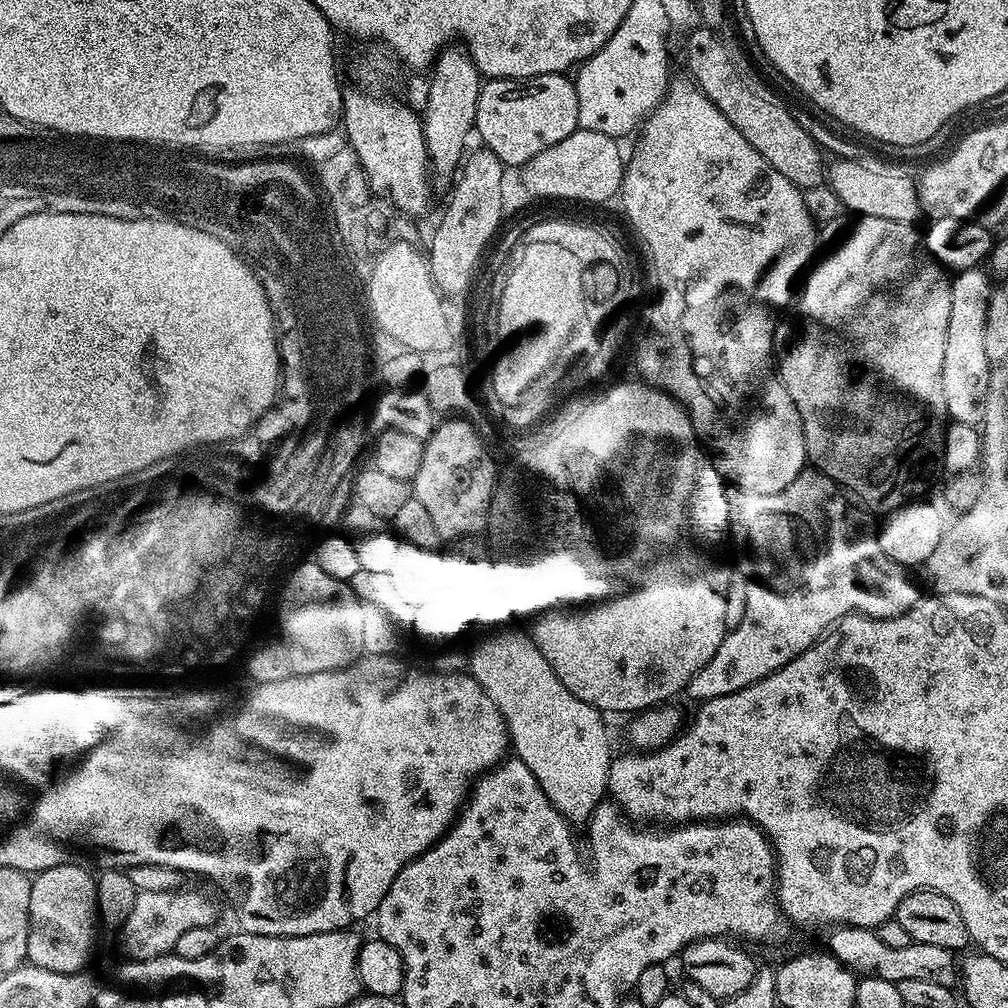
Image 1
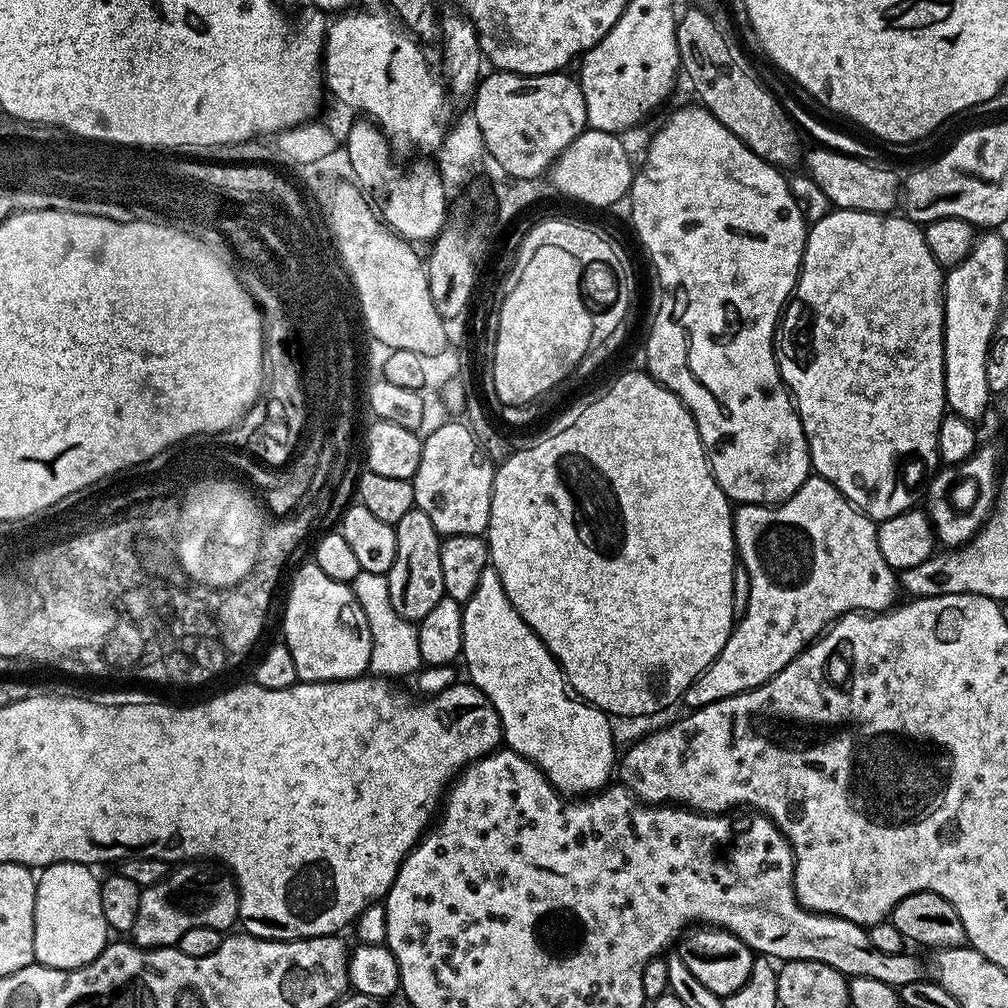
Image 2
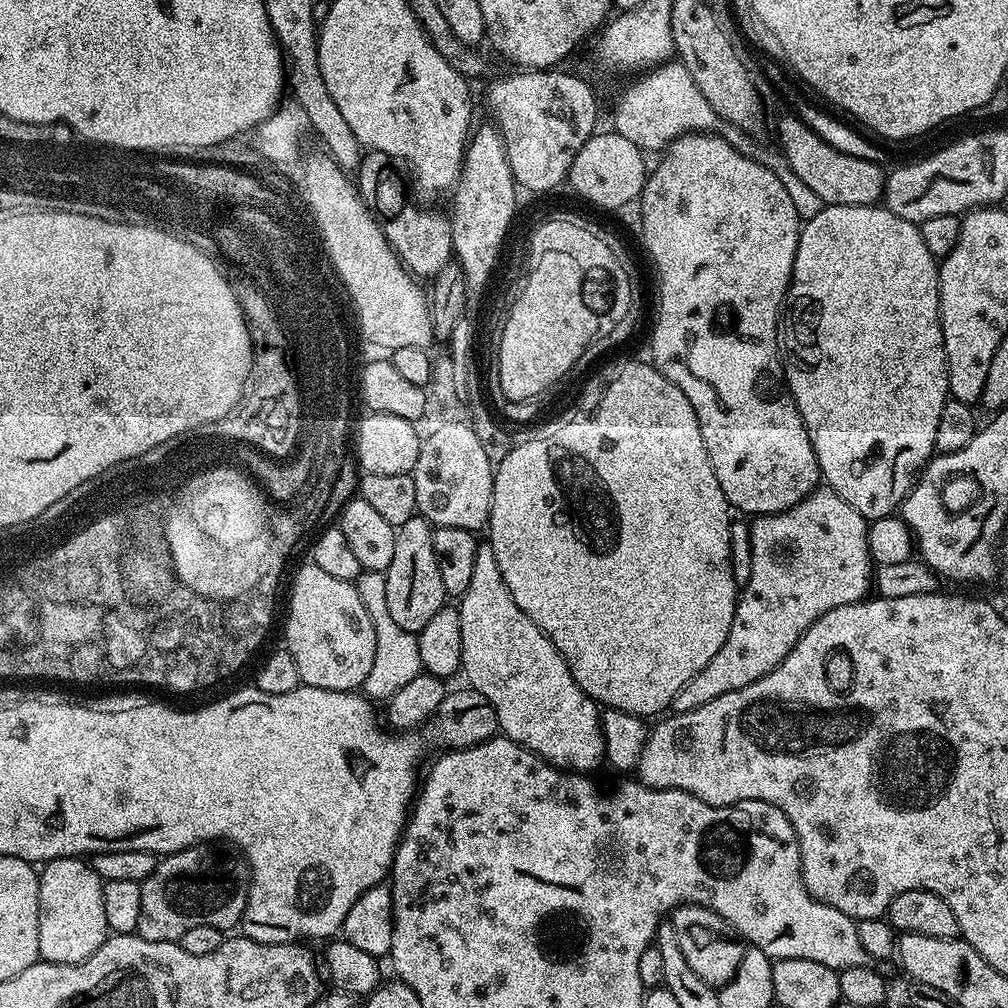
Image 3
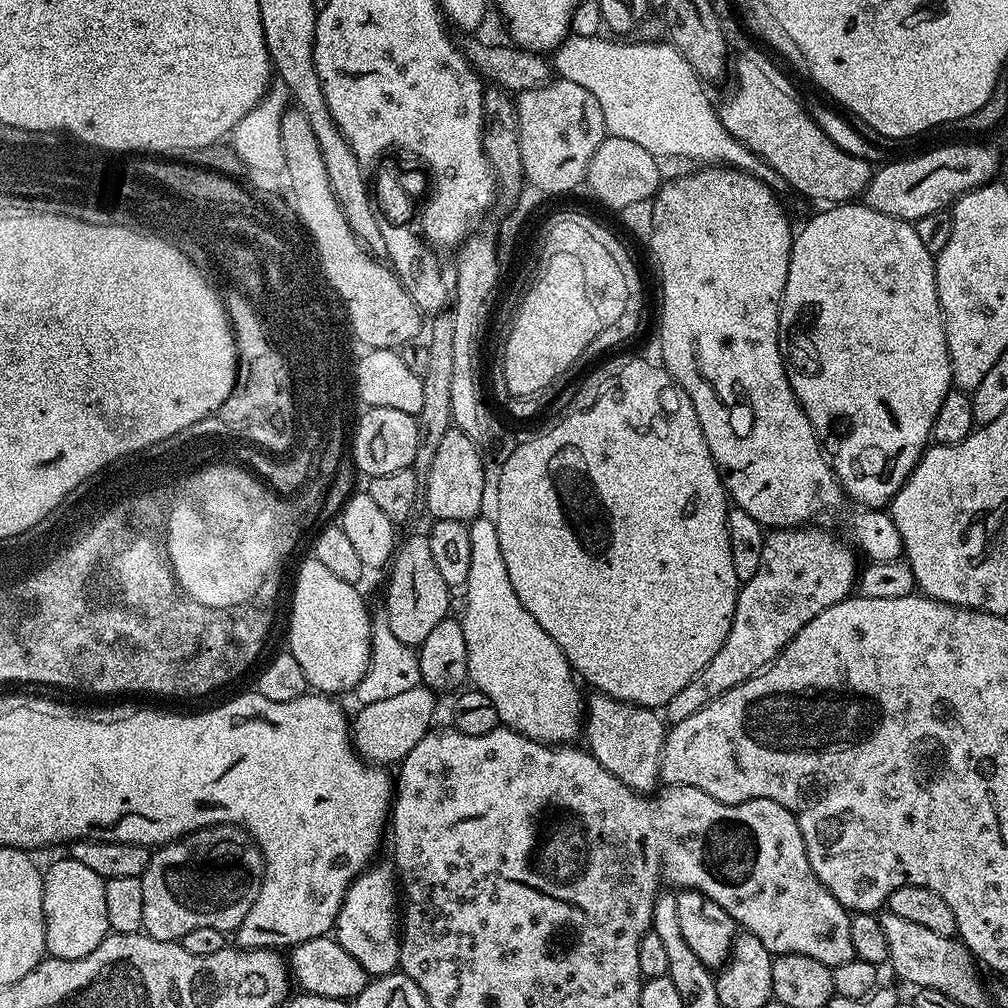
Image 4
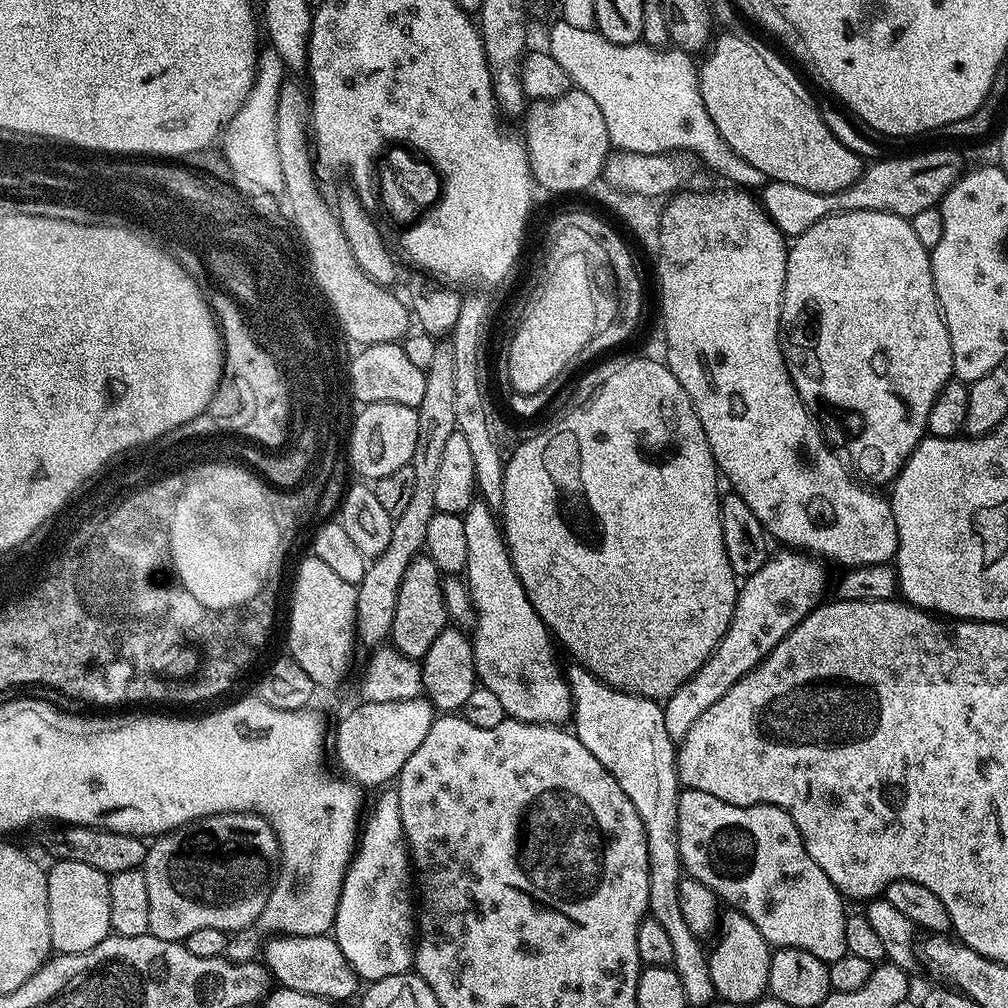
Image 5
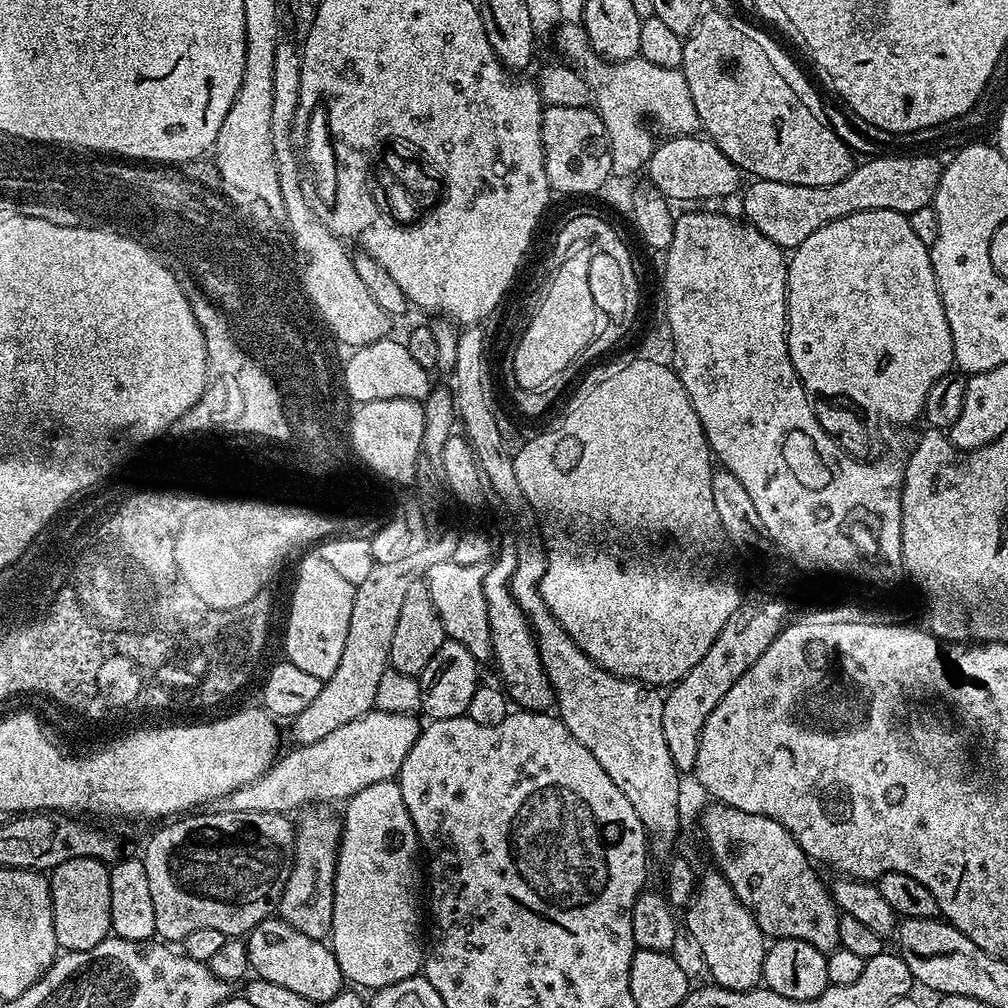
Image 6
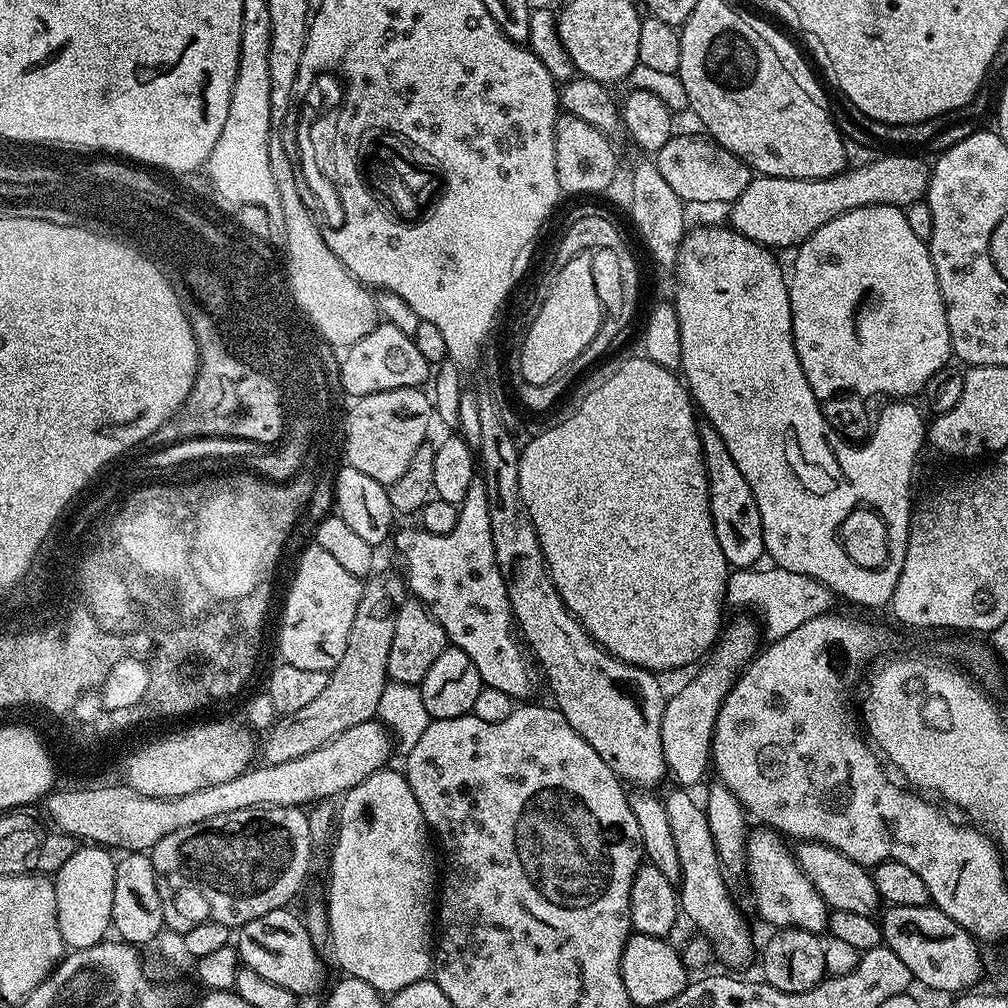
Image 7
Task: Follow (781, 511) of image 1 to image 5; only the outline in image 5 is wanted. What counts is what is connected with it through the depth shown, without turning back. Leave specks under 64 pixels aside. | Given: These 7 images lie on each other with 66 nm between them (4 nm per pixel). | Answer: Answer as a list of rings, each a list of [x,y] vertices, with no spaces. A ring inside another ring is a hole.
[[[803,550],[780,551],[784,552],[773,551],[762,566],[762,570],[758,570],[758,574],[747,577],[739,585],[736,593],[736,609],[726,634],[718,642],[708,661],[685,684],[678,686],[678,690],[674,690],[672,696],[663,701],[666,734],[670,734],[672,740],[677,742],[683,740],[686,730],[690,730],[690,726],[694,726],[694,722],[702,718],[702,714],[706,714],[706,710],[710,710],[710,706],[714,706],[714,702],[718,702],[718,698],[722,698],[722,694],[726,694],[726,690],[734,686],[734,682],[742,679],[747,672],[754,672],[774,650],[774,646],[778,646],[778,642],[782,642],[782,638],[786,638],[786,634],[790,634],[790,630],[794,630],[794,626],[798,626],[798,622],[805,620],[812,609],[825,599],[824,591],[827,588],[829,591],[830,588],[830,580],[828,584],[827,578],[824,577],[823,566],[825,565],[815,555]]]

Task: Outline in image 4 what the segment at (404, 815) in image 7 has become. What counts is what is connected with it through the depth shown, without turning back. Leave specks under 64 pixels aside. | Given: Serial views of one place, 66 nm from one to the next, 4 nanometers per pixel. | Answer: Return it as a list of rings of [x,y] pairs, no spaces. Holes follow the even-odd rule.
[[[373,863],[364,869],[344,895],[334,925],[334,938],[368,972],[369,977],[387,976],[397,971],[400,963],[398,931],[398,877],[393,865]]]

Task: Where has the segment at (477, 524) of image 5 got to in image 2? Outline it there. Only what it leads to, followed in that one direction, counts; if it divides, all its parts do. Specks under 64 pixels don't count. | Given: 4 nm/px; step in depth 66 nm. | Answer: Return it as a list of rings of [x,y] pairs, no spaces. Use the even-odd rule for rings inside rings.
[[[489,566],[482,570],[482,576],[478,578],[478,586],[474,590],[474,594],[468,600],[463,601],[462,611],[462,665],[468,671],[467,679],[473,688],[476,688],[485,696],[486,699],[494,706],[494,710],[500,719],[500,730],[502,740],[512,751],[522,754],[522,758],[526,758],[534,766],[538,766],[538,770],[542,770],[544,777],[550,781],[557,792],[568,798],[583,798],[589,794],[595,794],[609,787],[611,778],[614,776],[614,769],[618,764],[618,751],[616,752],[616,736],[612,733],[613,721],[608,713],[598,710],[594,705],[588,704],[585,700],[575,695],[571,688],[568,687],[568,679],[564,677],[564,671],[560,669],[560,663],[550,654],[550,650],[546,650],[546,646],[538,638],[538,634],[534,634],[534,630],[529,624],[518,614],[516,607],[510,602],[510,598],[504,592],[504,587],[500,581],[499,574],[495,568]]]

